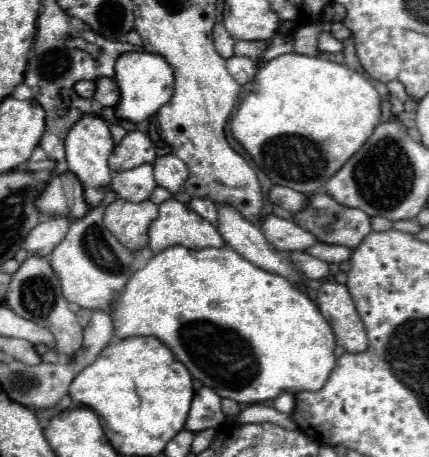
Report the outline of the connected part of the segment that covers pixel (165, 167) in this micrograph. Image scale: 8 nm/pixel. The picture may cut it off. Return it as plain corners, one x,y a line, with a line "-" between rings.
165,154
157,158
153,168
155,168
157,184
169,188
169,192
179,192
179,188
187,180
187,166
175,154

